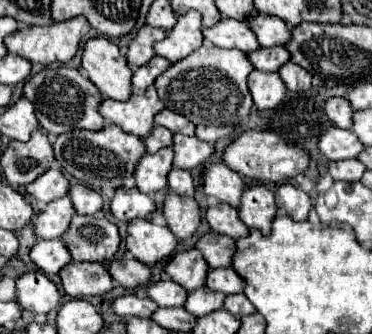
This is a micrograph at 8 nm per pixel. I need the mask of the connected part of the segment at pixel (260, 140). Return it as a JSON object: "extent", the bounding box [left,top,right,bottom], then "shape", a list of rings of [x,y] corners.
{"extent":[222,130,308,184],"shape":[[[254,130],[242,132],[230,146],[226,146],[222,160],[230,170],[242,174],[244,178],[252,178],[256,182],[276,182],[276,184],[282,184],[288,178],[298,176],[308,166],[308,154],[304,150],[286,144],[282,138],[278,138],[272,132],[254,132]]]}

